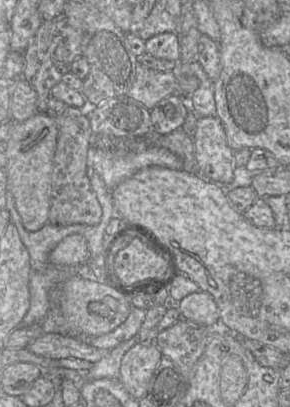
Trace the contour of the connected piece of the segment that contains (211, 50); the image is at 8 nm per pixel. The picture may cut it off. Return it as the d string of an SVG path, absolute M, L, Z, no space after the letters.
M192 27L180 36L179 63L198 62L209 79L217 79L220 74L219 43Z

